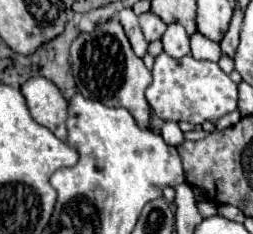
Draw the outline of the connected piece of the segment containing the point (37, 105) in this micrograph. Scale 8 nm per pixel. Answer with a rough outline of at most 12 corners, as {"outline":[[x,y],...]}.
{"outline":[[47,78],[21,86],[31,116],[67,140],[67,100]]}

